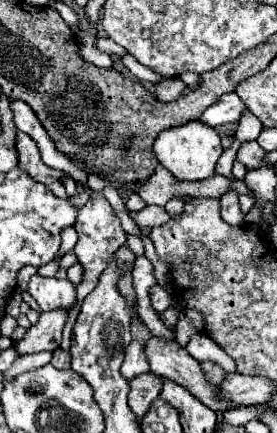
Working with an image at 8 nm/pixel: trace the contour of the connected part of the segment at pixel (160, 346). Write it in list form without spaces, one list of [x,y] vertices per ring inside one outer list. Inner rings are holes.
[[[150,334],[144,352],[152,374],[170,378],[180,386],[186,386],[210,410],[228,410],[228,404],[218,400],[220,388],[210,386],[204,380],[198,360],[192,358],[182,346],[178,346],[176,340],[166,340]]]

